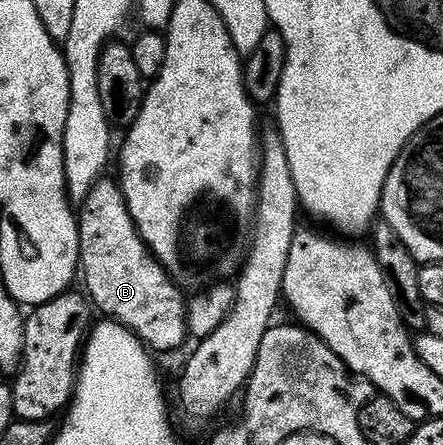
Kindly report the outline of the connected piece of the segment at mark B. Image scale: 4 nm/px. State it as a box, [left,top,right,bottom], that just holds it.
[76,178,187,353]

